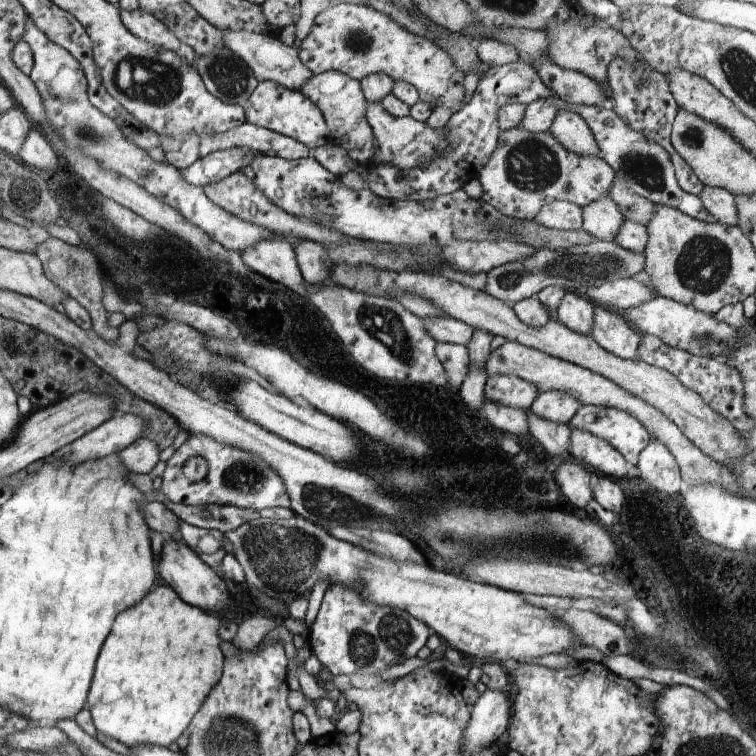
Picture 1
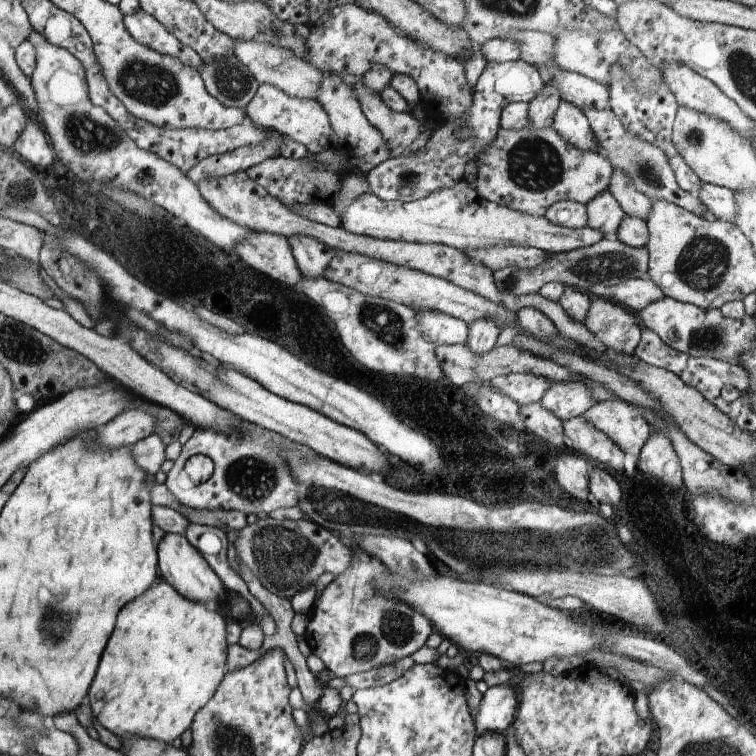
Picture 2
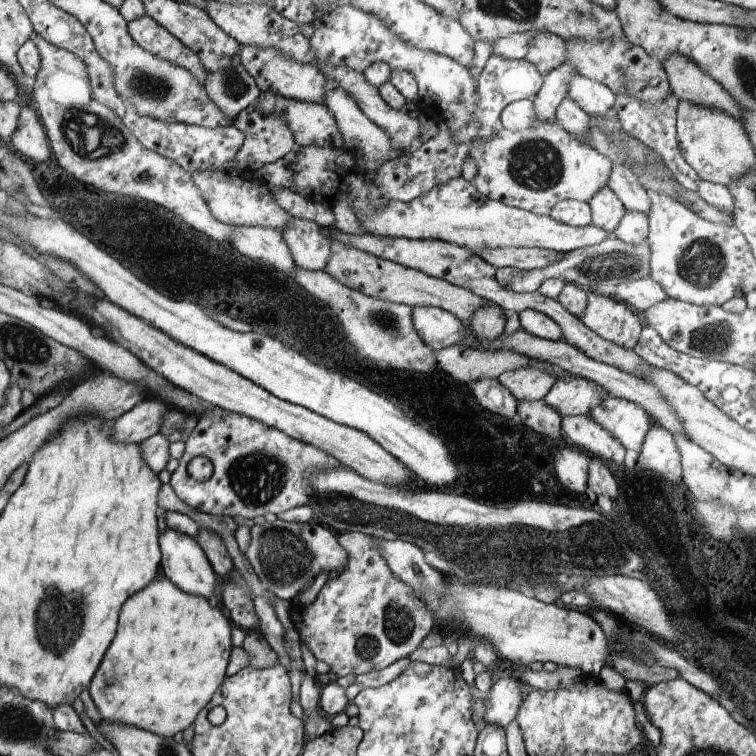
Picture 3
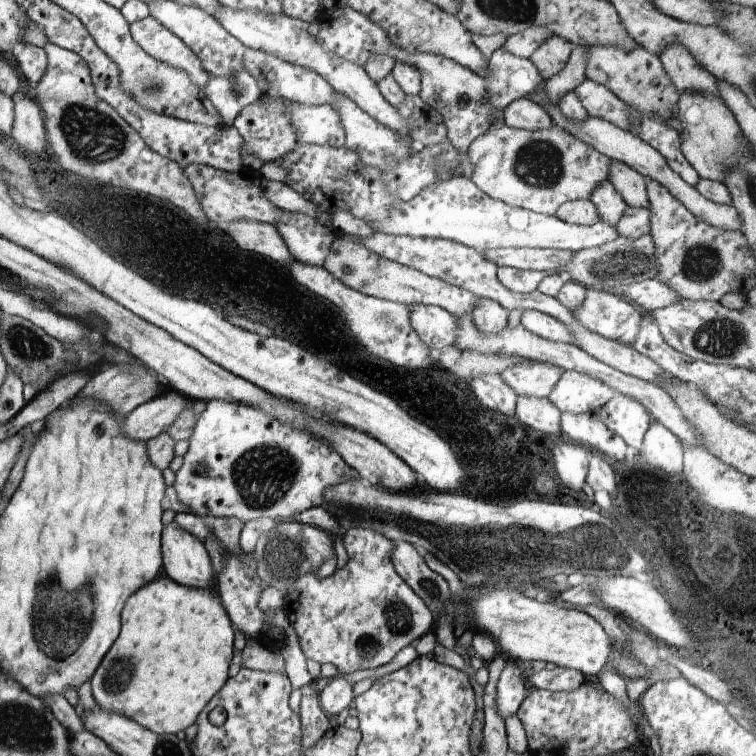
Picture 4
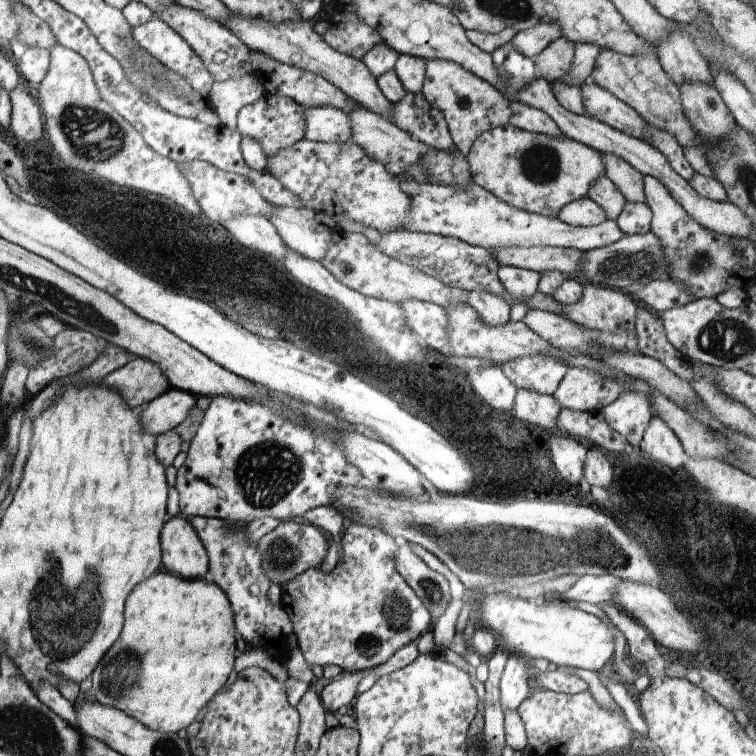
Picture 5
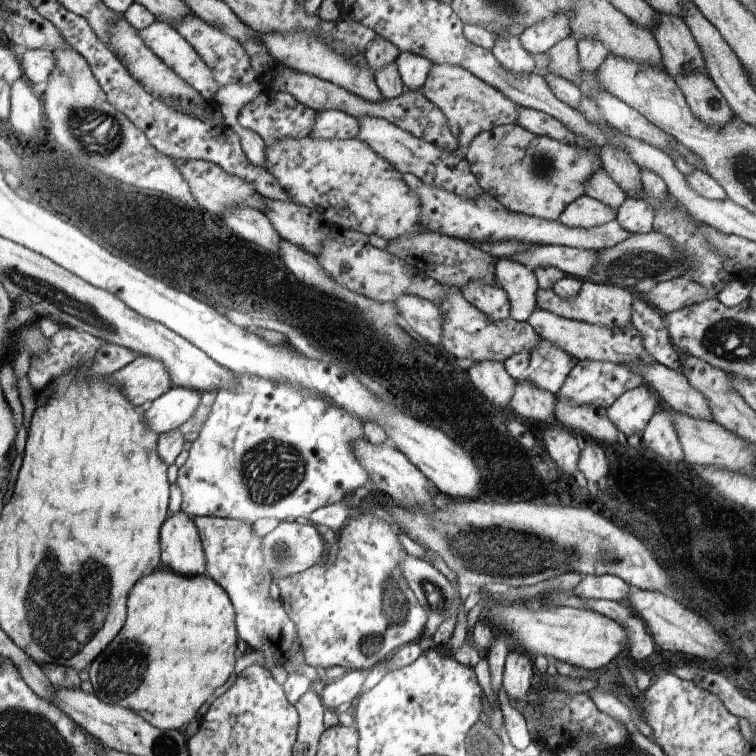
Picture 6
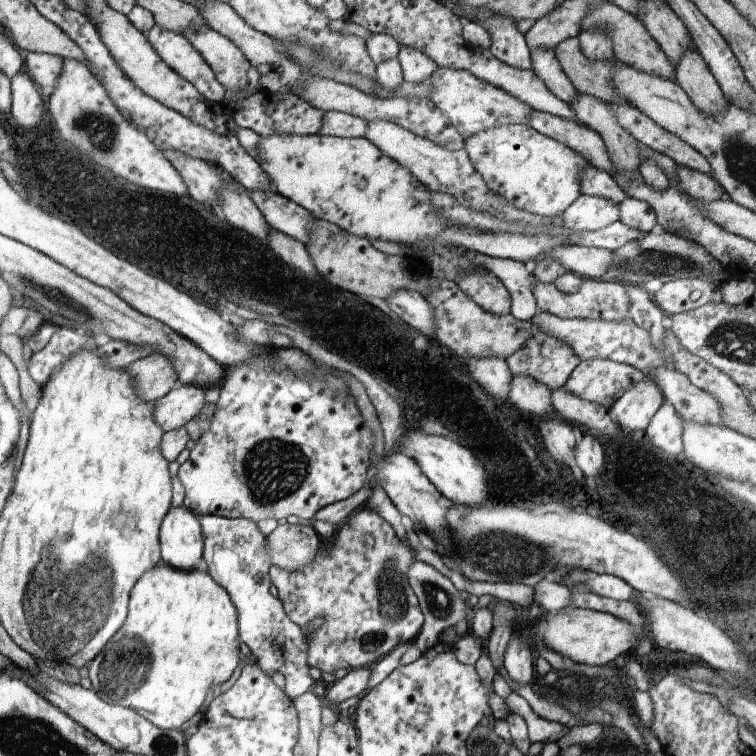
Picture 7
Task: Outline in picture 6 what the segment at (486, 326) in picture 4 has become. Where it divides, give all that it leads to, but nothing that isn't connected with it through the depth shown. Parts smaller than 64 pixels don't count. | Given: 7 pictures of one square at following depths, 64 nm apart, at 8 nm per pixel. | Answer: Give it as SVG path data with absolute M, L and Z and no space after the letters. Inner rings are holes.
M472 281L460 289L465 299L486 313L489 319L504 320L512 315L509 295L498 282L491 285L486 281Z

